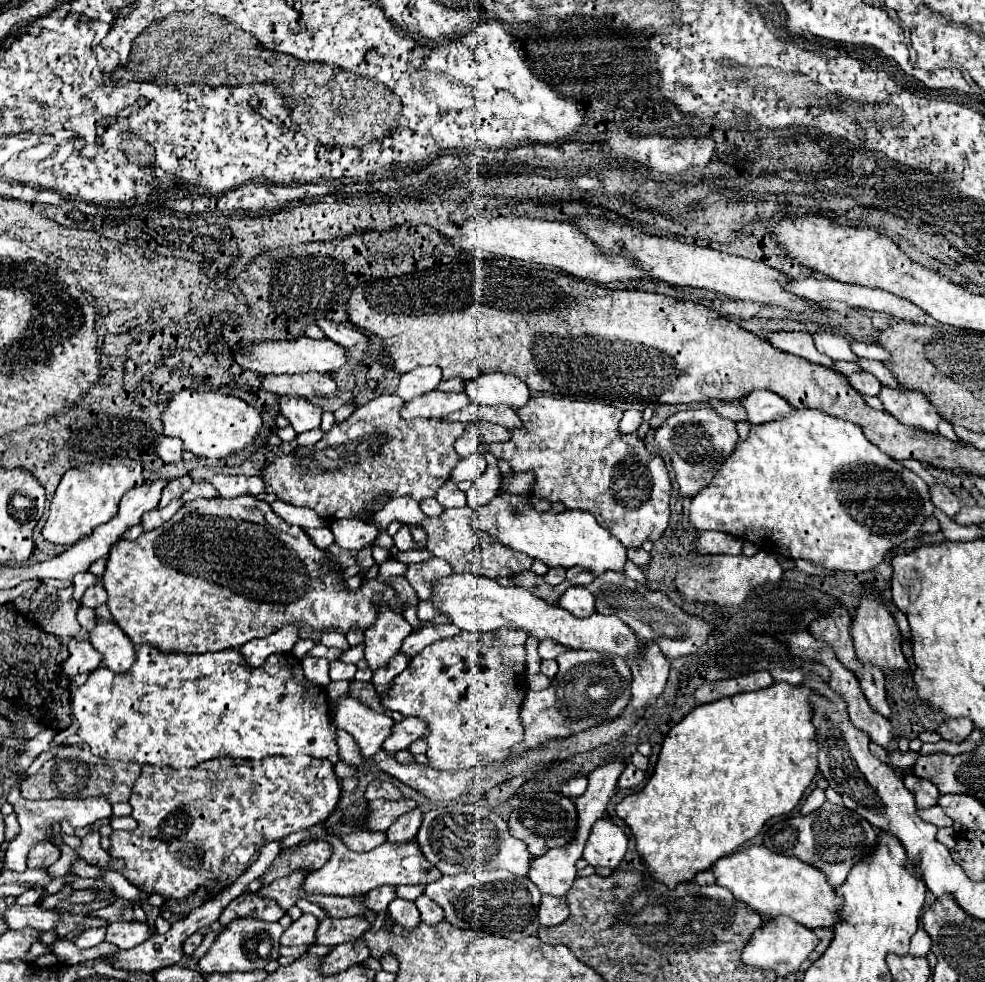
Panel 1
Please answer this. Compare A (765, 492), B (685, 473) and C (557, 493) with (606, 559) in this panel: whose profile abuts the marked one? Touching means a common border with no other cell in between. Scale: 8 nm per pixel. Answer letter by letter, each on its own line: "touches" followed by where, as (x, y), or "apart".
A: apart
B: apart
C: touches (600, 524)

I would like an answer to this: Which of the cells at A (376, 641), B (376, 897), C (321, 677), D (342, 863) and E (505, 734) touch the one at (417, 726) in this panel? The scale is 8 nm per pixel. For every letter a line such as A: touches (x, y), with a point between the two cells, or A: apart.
A: apart
B: apart
C: apart
D: apart
E: touches (421, 720)

